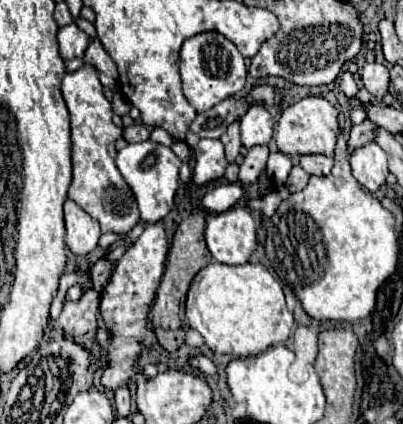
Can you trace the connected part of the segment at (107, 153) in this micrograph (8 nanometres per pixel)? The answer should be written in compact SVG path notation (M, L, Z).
M83 65L79 71L67 73L61 83L61 93L71 115L73 141L73 183L69 187L69 199L97 219L103 233L127 233L137 225L139 209L131 187L115 167L115 141L123 135L123 129L111 121L111 103L103 95L97 71L91 65Z

